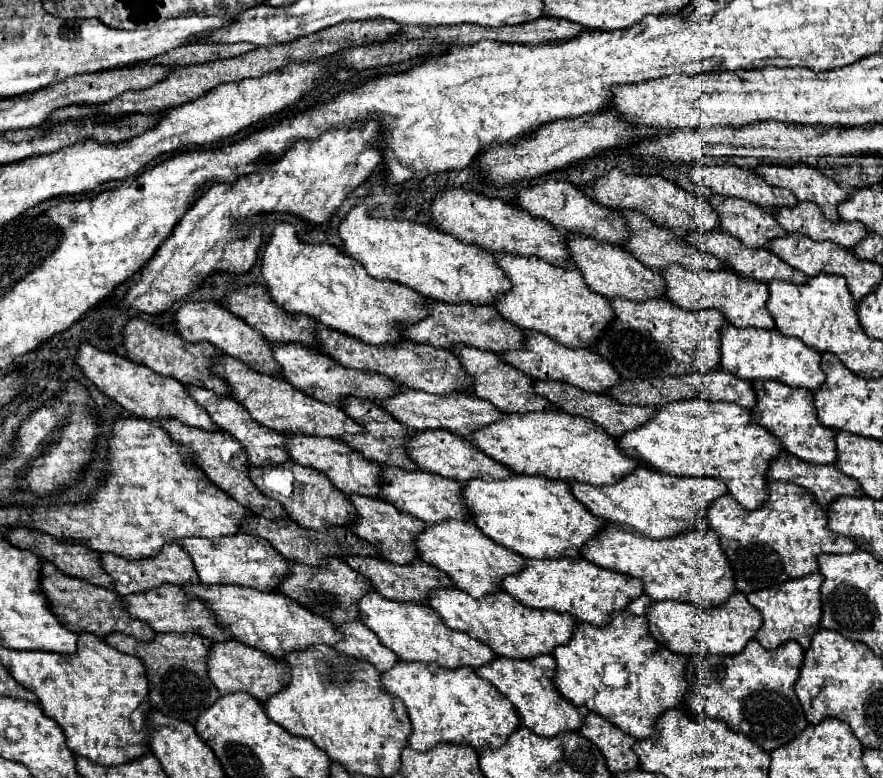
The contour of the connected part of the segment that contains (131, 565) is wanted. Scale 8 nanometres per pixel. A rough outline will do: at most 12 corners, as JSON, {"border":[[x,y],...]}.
{"border":[[166,543],[156,557],[100,555],[118,595],[198,583],[190,555]]}

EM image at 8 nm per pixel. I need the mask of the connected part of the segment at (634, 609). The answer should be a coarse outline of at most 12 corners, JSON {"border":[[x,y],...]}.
{"border":[[646,594],[634,599],[626,611],[646,615],[652,600]]}

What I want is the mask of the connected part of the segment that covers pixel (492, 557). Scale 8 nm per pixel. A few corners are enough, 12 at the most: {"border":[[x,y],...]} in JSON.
{"border":[[472,521],[426,525],[418,555],[476,599],[524,567]]}

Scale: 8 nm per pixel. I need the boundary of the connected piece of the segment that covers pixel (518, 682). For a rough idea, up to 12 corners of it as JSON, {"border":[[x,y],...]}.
{"border":[[496,657],[476,669],[540,737],[590,713],[552,683],[554,657]]}

